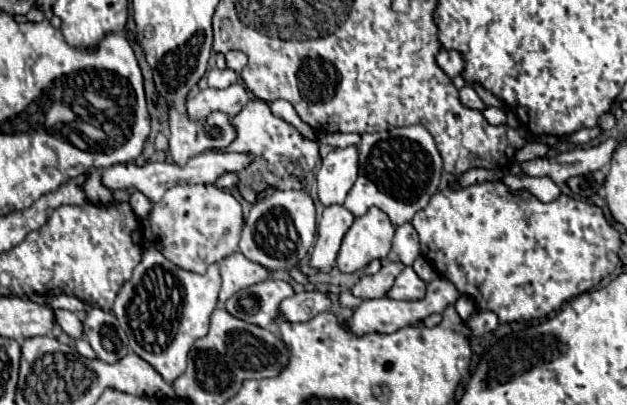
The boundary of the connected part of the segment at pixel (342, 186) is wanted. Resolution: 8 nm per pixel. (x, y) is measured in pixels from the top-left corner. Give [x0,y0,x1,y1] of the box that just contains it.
[316,147,358,205]

